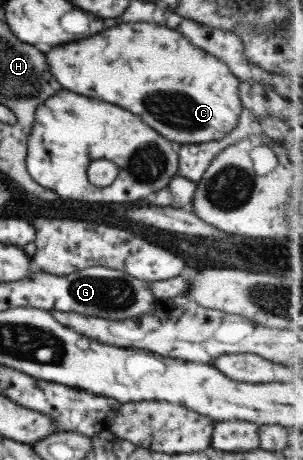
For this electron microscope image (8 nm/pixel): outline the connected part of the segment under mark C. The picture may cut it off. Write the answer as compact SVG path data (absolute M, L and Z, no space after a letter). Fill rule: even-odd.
M133 22L101 30L77 42L67 42L45 52L51 76L65 90L91 96L128 110L156 133L180 145L218 141L237 124L243 109L238 97L238 78L229 67L204 50L193 46L176 30L148 22Z

